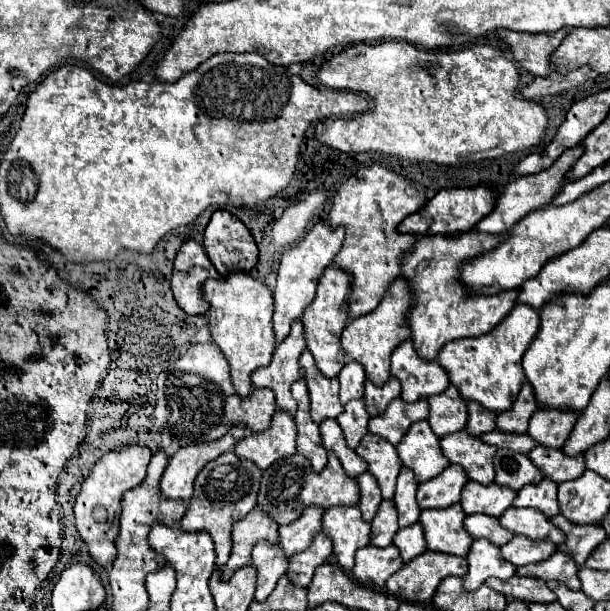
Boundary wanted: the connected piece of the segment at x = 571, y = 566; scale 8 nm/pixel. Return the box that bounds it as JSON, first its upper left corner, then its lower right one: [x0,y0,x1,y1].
[516,550,582,590]

